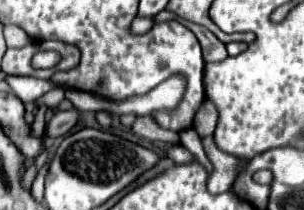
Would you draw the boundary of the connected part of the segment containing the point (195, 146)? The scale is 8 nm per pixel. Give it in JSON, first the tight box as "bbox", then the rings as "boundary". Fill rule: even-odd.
{"bbox":[180,127,213,175],"boundary":[[[194,127],[182,129],[182,131],[180,131],[180,141],[182,141],[182,145],[184,145],[186,149],[190,149],[190,151],[196,155],[198,162],[206,168],[210,175],[213,171],[213,166],[207,158],[206,153],[204,153],[204,149],[202,149],[200,137],[198,137],[198,133],[194,131]]]}

